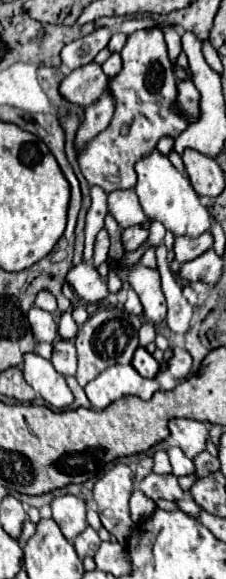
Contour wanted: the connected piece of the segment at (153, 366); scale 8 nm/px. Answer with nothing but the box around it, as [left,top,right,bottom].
[132,347,160,377]

